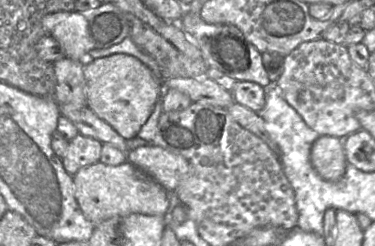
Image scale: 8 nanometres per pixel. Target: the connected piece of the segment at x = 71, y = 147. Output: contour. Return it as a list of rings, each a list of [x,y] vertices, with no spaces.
[[[78,134],[69,141],[62,158],[65,170],[74,176],[81,168],[100,162],[102,145],[94,138]]]

